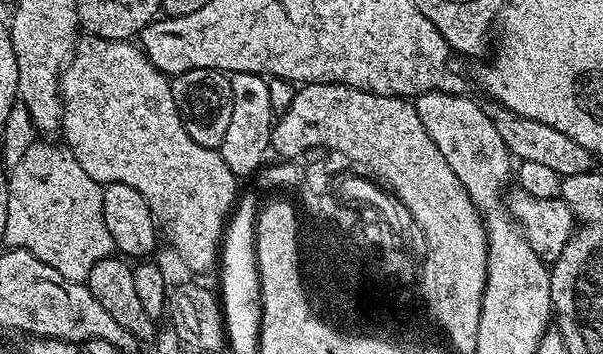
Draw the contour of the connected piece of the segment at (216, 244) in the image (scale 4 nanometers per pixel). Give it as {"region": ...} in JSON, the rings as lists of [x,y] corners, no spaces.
{"region":[[[87,34],[85,37],[79,38],[74,48],[74,53],[70,57],[70,62],[62,70],[60,94],[62,96],[62,125],[60,135],[66,138],[64,140],[65,146],[68,148],[70,154],[74,156],[75,161],[80,165],[80,169],[84,169],[84,173],[88,173],[88,177],[92,177],[97,183],[103,185],[108,183],[123,183],[124,185],[135,187],[148,201],[150,211],[154,214],[155,220],[160,224],[165,238],[166,235],[170,238],[170,243],[174,246],[175,253],[192,270],[212,270],[213,272],[216,264],[219,262],[220,244],[227,220],[235,208],[235,203],[240,198],[240,191],[238,191],[240,181],[234,176],[232,169],[228,169],[228,165],[224,165],[224,157],[221,153],[212,147],[196,145],[196,141],[192,141],[192,137],[188,137],[188,129],[184,129],[184,121],[180,121],[180,113],[176,109],[176,101],[172,97],[170,79],[154,67],[152,61],[146,56],[137,42],[128,39],[102,39],[99,35]]]}

